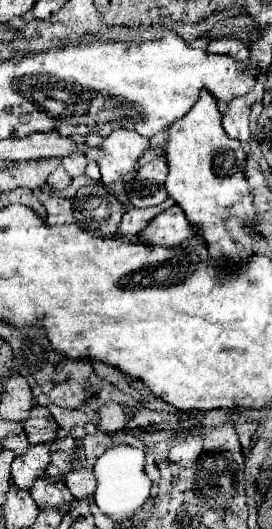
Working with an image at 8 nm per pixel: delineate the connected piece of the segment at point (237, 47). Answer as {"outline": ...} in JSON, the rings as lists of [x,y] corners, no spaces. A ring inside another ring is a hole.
{"outline":[[[215,39],[215,41],[209,41],[209,47],[207,47],[209,53],[225,53],[229,57],[235,57],[237,61],[245,61],[249,59],[249,49],[243,41],[237,41],[237,39]]]}

